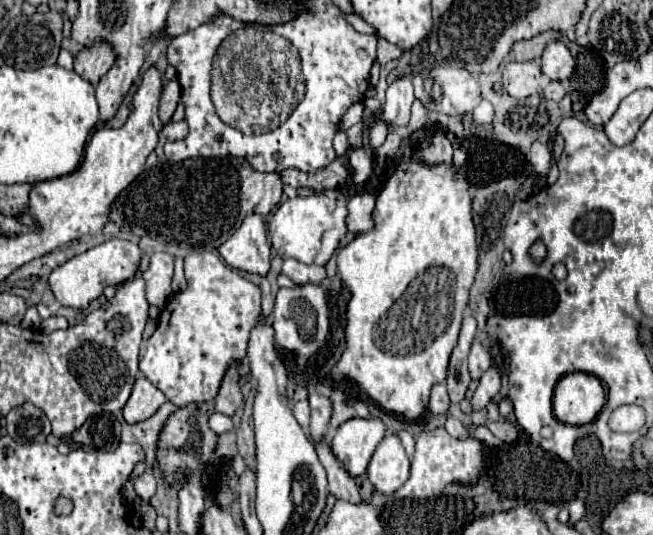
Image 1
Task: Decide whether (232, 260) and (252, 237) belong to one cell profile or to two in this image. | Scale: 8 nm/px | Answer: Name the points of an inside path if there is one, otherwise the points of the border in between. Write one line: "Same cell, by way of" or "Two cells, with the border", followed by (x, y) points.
Same cell, by way of (249, 225), (254, 228)

